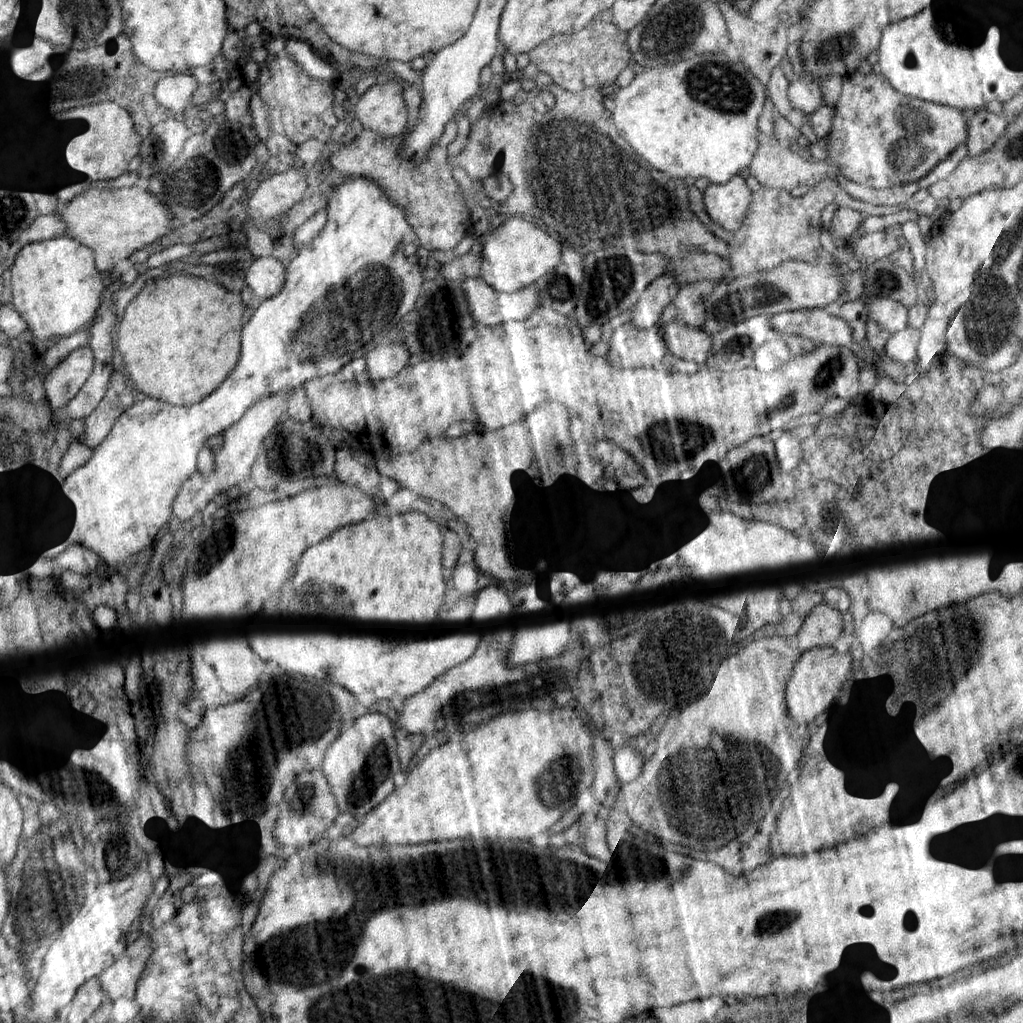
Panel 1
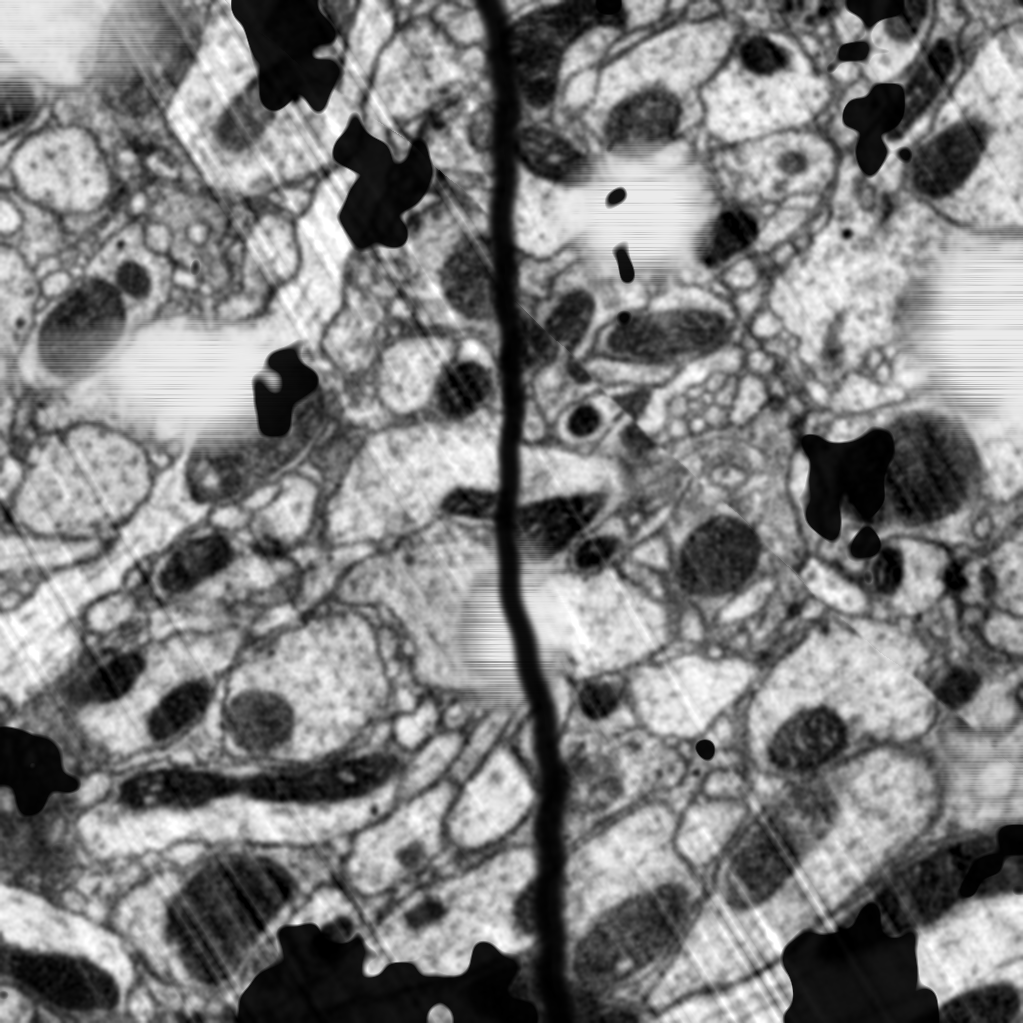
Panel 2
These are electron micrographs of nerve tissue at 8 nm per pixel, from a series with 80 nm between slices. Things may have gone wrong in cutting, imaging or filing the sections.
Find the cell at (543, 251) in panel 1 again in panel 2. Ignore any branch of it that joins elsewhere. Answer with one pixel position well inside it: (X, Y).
(411, 369)

